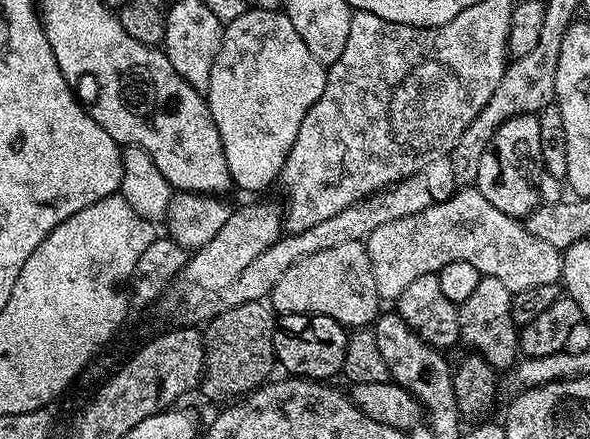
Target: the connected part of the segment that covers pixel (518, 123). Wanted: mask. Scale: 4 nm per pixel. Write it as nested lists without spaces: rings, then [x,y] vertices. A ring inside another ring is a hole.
[[[520,115],[509,118],[489,139],[473,184],[481,194],[485,194],[489,202],[493,202],[493,206],[497,206],[497,210],[501,210],[501,214],[526,218],[541,203],[538,182],[542,171],[541,126],[538,115]]]

